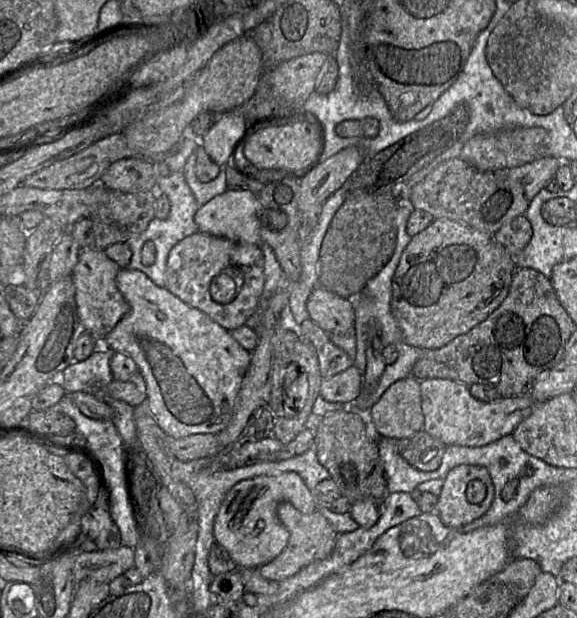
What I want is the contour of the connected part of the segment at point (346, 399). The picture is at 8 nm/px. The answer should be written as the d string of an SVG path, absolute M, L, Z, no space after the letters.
M352 365L341 373L323 378L320 396L327 401L352 404L361 396L362 383L362 373Z

